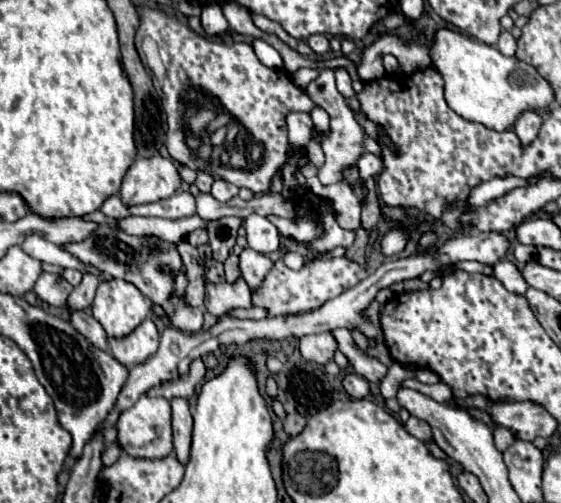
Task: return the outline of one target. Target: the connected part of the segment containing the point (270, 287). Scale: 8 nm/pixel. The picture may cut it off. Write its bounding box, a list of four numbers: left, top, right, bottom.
[252,257,368,317]

